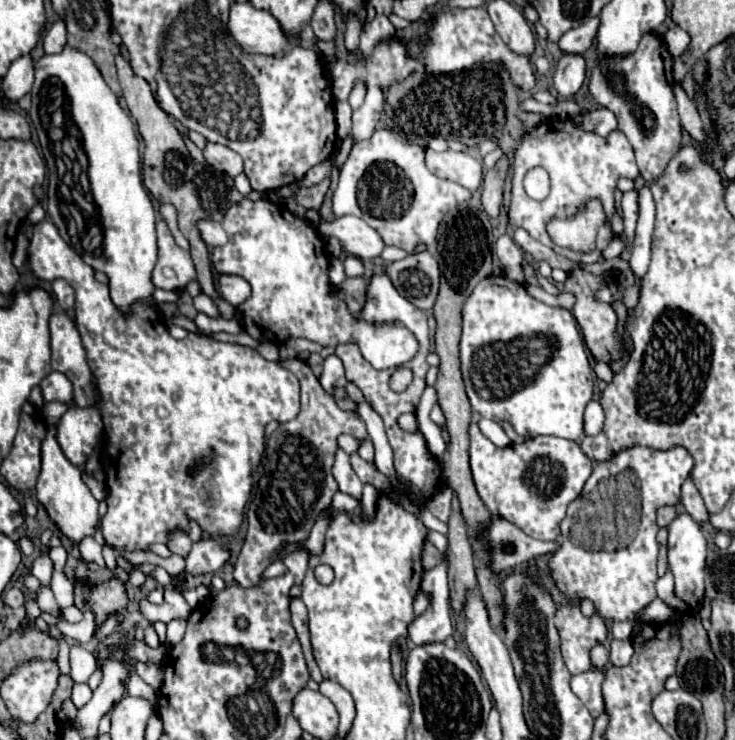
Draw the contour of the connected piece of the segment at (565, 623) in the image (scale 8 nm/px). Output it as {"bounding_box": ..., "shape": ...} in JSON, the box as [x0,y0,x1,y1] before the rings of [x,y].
{"bounding_box":[556,604,606,674],"shape":[[[578,604],[560,606],[556,612],[556,624],[560,634],[560,648],[564,664],[572,674],[580,674],[592,668],[590,650],[594,644],[606,640],[606,624],[594,614],[592,618],[582,616]]]}

